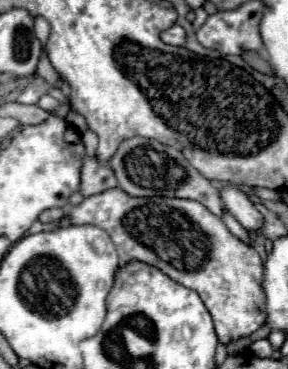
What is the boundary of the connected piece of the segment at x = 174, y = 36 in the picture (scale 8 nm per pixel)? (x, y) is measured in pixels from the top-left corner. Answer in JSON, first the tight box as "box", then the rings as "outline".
{"box":[160,25,186,45],"outline":[[[172,25],[172,27],[164,29],[164,31],[160,33],[160,37],[162,37],[162,41],[168,43],[168,45],[184,45],[186,33],[184,33],[184,29],[182,29],[180,25]]]}

